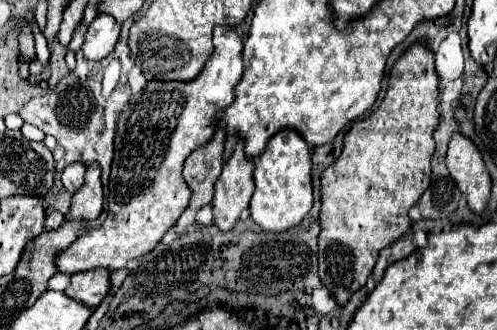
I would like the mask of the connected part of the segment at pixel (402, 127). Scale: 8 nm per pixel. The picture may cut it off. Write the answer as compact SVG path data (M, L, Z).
M415 42L393 64L389 88L379 108L369 118L363 118L351 126L351 130L345 134L341 156L321 174L319 278L339 304L345 304L355 290L365 286L379 252L411 230L411 218L407 212L417 204L431 180L429 160L435 150L433 132L439 124L437 96L439 76L435 72L435 54L427 48L427 42Z

